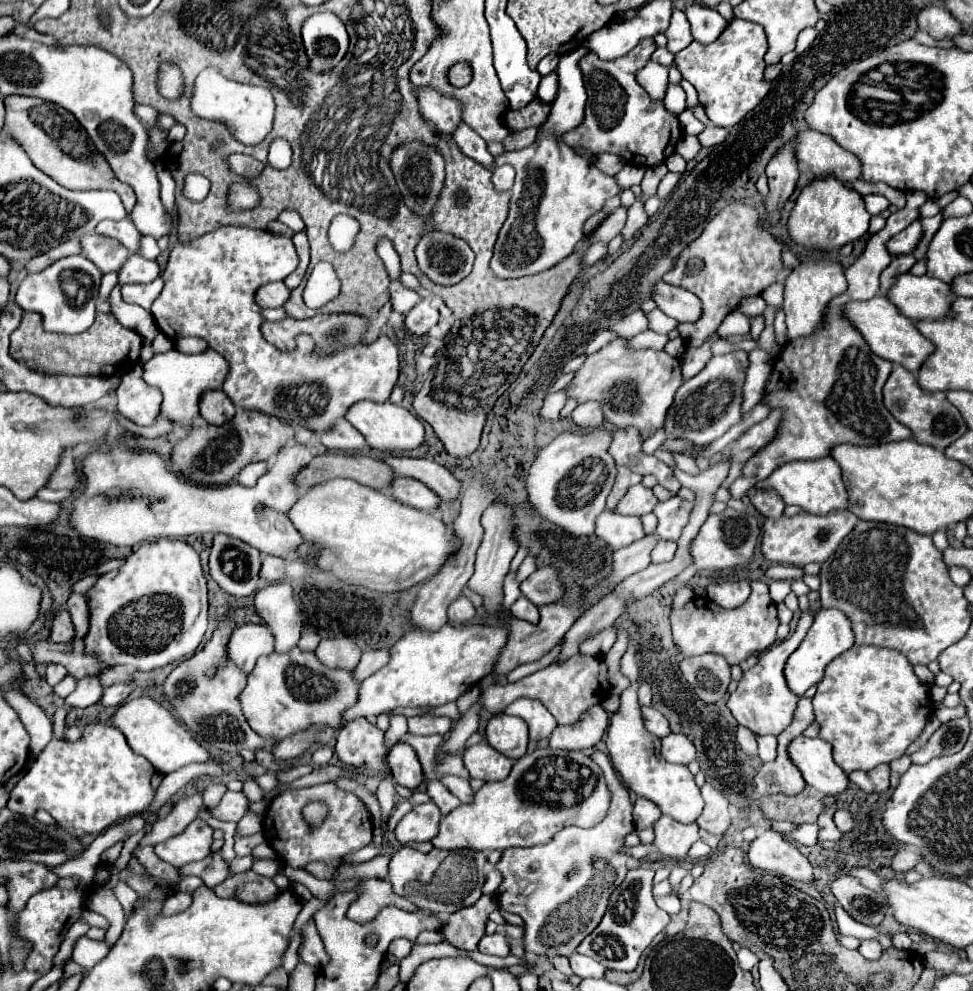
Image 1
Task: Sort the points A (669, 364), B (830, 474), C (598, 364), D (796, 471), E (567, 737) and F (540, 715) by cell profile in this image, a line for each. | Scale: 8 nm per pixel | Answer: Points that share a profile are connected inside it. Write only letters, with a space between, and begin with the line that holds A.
A C
B D
E
F

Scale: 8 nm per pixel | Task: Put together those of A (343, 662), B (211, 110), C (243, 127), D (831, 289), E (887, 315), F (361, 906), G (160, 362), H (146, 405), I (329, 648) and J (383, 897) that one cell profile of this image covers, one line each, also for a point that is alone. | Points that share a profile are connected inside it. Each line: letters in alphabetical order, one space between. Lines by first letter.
A I
B C
D
E
F J
G
H

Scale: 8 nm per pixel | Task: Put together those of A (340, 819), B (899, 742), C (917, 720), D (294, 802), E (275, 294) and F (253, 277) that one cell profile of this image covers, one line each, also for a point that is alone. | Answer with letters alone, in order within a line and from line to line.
A D
B C
E
F

